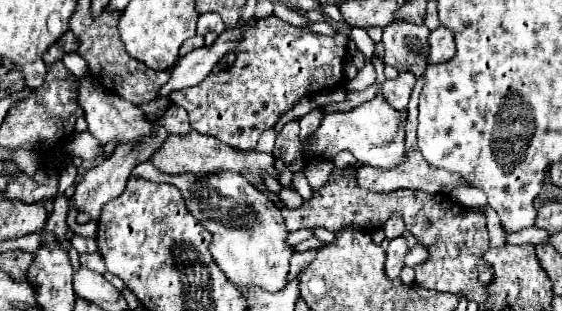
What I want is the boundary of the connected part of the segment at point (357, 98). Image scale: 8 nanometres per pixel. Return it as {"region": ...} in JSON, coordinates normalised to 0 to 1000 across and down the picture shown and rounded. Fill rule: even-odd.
{"region":[[[665,267],[665,273],[658,273],[658,280],[648,286],[648,293],[626,293],[626,299],[619,299],[616,318],[612,318],[609,331],[577,338],[573,357],[577,357],[577,363],[591,363],[591,357],[601,357],[601,363],[605,363],[605,357],[623,357],[623,350],[630,350],[630,344],[637,344],[637,338],[644,338],[644,331],[665,318],[673,299],[676,299],[676,286],[673,286],[673,273]]]}

